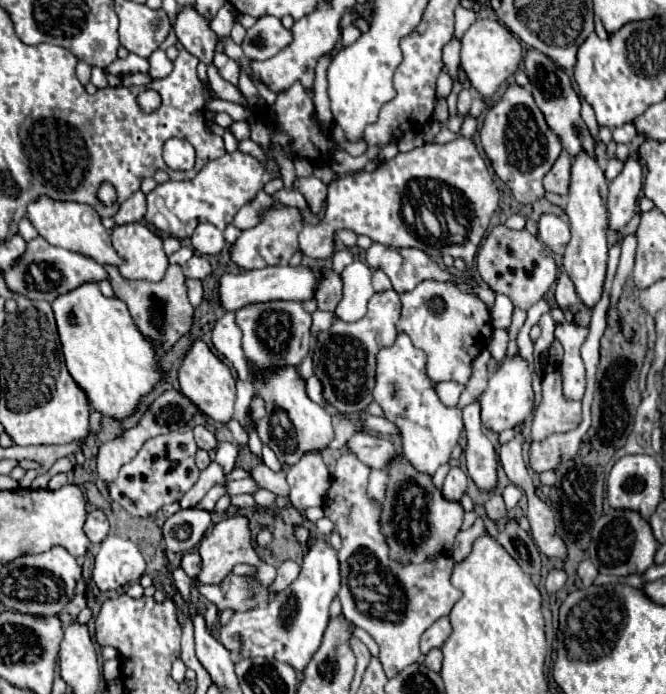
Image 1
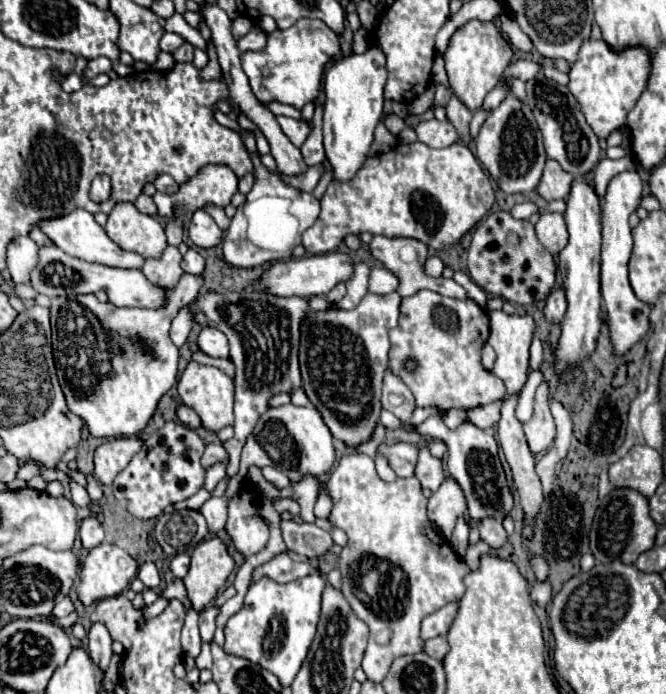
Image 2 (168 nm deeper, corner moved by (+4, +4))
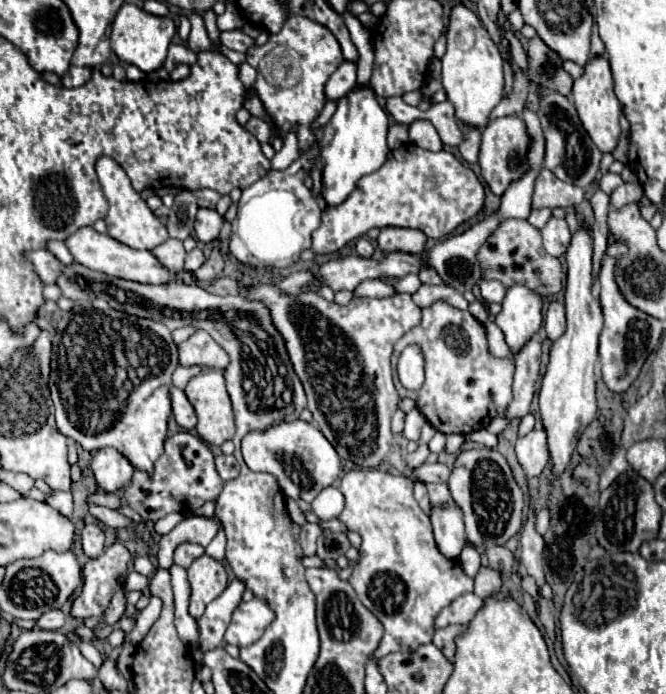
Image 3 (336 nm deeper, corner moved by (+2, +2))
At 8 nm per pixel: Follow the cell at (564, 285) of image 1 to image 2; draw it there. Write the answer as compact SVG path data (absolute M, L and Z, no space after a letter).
M557 288L549 294L547 298L547 306L545 306L545 316L547 320L551 322L561 322L563 316L567 312L567 296L565 296L565 290L563 288Z

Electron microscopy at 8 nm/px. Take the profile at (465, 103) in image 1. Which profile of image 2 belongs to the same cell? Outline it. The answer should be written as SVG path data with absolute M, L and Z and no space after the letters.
M455 94L451 96L451 100L449 100L449 104L445 106L445 110L447 110L449 122L457 128L457 132L459 132L459 136L461 136L461 142L467 144L467 142L471 140L471 136L465 136L465 132L469 132L467 126L469 126L469 120L471 120L473 112L471 112Z

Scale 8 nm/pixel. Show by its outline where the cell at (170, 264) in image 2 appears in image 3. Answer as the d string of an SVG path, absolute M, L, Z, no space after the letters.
M169 238L167 242L155 246L151 252L159 258L159 262L163 262L163 266L167 266L167 270L183 270L185 248L181 240Z

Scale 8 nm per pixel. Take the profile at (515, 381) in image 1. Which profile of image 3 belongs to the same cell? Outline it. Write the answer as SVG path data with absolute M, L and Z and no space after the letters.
M513 284L507 288L501 302L501 312L495 316L495 324L503 330L513 352L541 328L541 308L543 298L525 284Z

